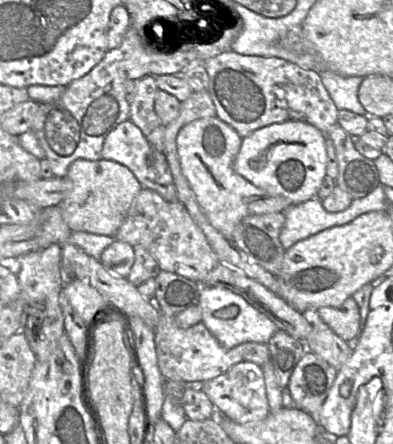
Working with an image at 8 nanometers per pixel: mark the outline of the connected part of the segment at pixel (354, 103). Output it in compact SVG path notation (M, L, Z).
M324 70L321 72L322 83L326 90L328 91L331 99L335 103L338 110L349 110L359 115L364 115L366 117L376 117L369 116L369 113L364 109L362 104L358 99L358 90L362 83L364 77L361 76L341 76L337 73L331 72L329 70Z

